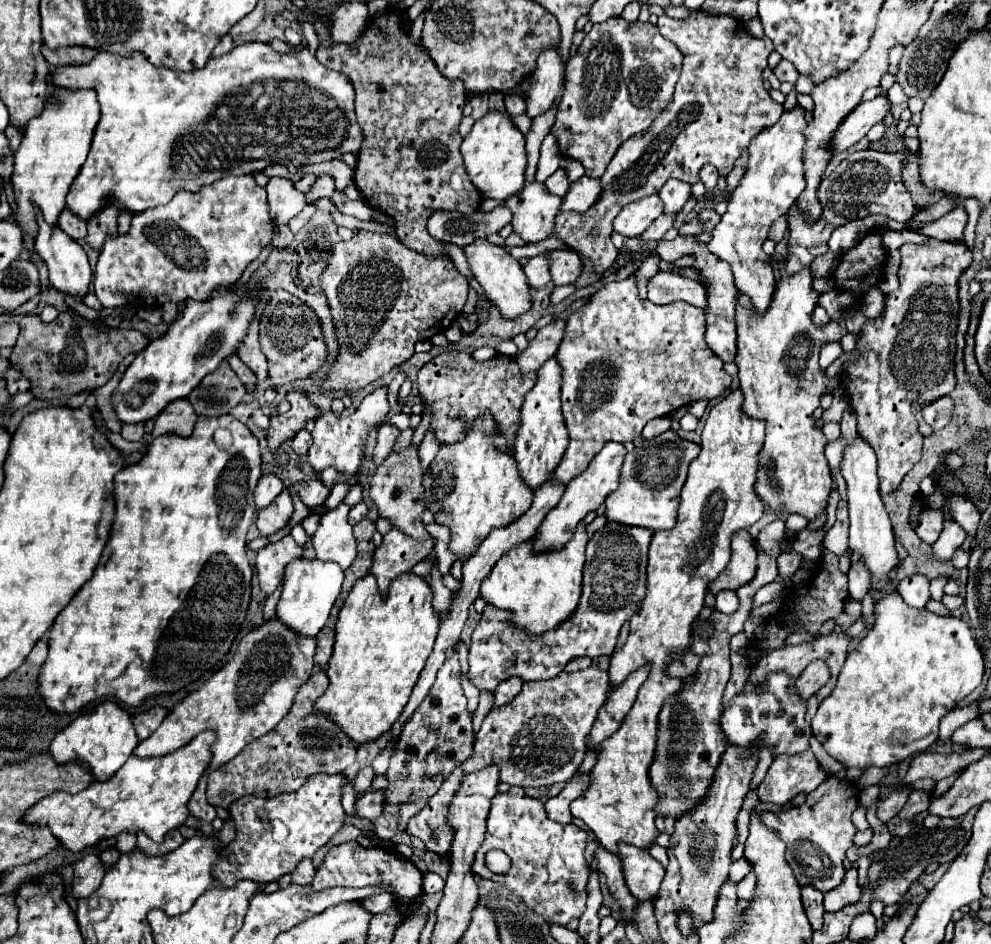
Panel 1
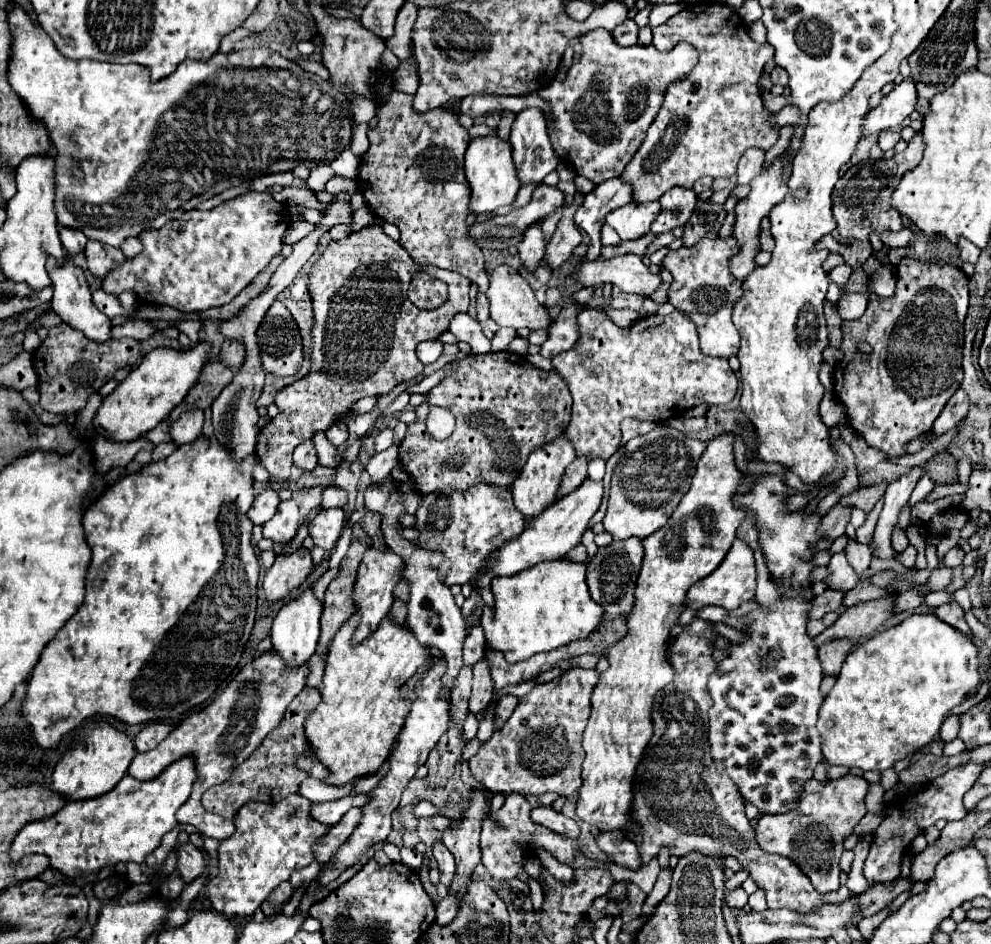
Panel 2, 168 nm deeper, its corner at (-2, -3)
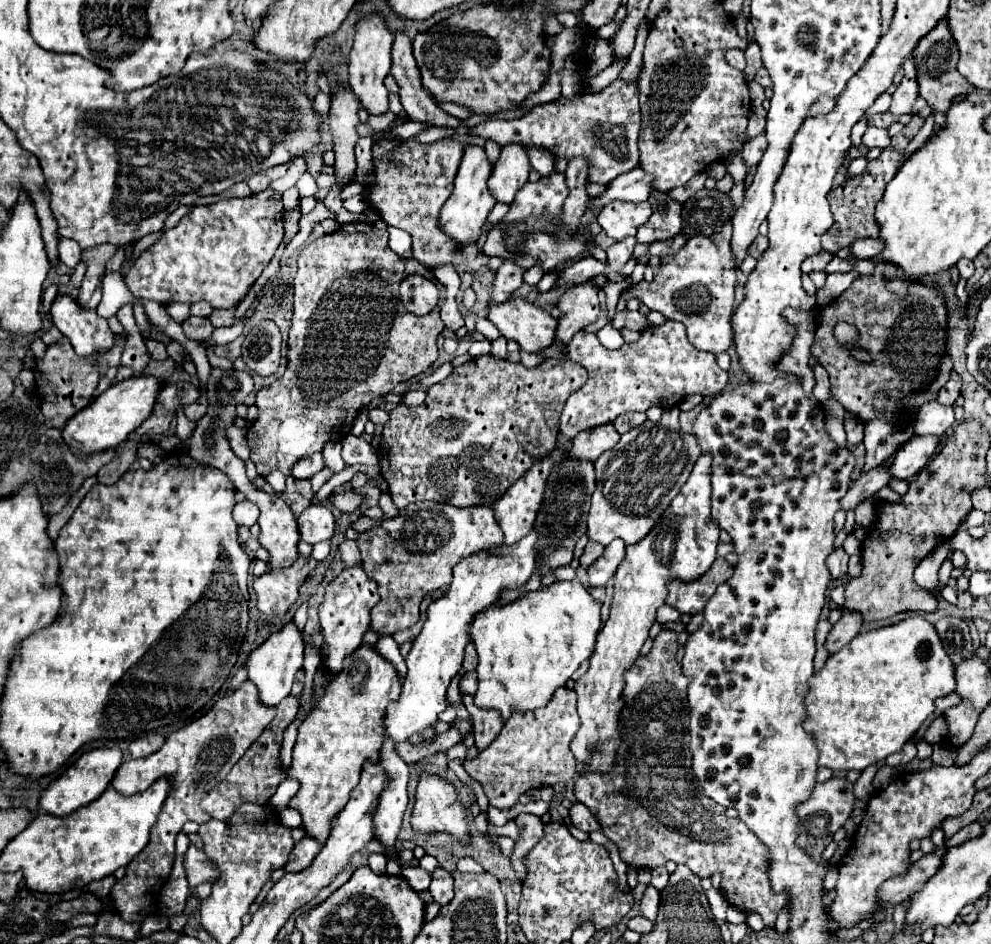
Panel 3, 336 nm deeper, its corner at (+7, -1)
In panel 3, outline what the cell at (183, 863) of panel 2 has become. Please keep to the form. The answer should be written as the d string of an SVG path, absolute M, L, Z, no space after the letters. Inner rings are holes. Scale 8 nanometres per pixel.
M194 845L188 847L184 855L184 865L186 865L186 875L190 889L196 889L200 883L214 883L218 879L218 867L206 857L206 853Z

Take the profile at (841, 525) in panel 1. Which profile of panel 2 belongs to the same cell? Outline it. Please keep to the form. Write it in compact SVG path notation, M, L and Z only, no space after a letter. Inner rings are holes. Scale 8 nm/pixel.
M847 539L847 545L845 545L843 553L845 553L849 565L855 569L857 575L863 575L863 573L869 569L869 563L871 563L871 551L869 551L865 545L857 543L855 539Z

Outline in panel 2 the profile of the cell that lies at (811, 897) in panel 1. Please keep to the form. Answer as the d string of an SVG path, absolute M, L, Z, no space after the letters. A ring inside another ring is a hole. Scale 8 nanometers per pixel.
M695 619L671 643L671 665L675 665L677 675L675 681L655 697L651 713L655 731L635 775L633 809L635 821L643 825L643 833L627 833L627 837L635 841L643 863L649 863L663 845L671 847L671 855L677 857L693 849L701 853L721 853L723 857L735 855L741 865L749 869L757 887L765 889L771 909L787 907L807 915L823 905L823 897L793 861L761 851L735 783L709 751L707 711L711 707L711 695L701 677L709 677L717 669L713 659L715 635L717 631L711 621Z

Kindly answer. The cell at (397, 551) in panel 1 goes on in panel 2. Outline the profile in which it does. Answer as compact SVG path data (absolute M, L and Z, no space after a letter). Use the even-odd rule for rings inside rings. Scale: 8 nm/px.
M369 547L365 551L365 557L359 565L359 573L357 573L357 581L355 581L355 595L353 599L357 601L357 611L361 613L361 623L353 635L353 643L361 643L361 639L365 639L369 633L373 633L381 619L389 613L391 603L393 603L393 589L395 585L401 581L401 571L405 569L405 561L393 553L393 551L377 551L373 547Z

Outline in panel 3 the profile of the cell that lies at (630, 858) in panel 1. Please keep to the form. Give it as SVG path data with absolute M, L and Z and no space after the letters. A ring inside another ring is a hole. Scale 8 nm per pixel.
M574 803L570 807L570 819L572 819L574 827L582 829L584 833L598 831L598 821L594 819L594 815L590 813L590 809L584 803Z

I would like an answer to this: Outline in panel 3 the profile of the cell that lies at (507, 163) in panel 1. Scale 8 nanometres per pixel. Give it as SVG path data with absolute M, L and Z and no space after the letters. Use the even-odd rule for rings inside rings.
M466 147L464 149L464 157L462 157L460 169L458 169L456 179L454 179L454 191L448 197L448 201L444 203L444 207L440 209L440 215L438 215L438 227L458 247L464 247L468 243L476 243L480 239L482 227L486 223L486 217L496 205L494 197L490 195L490 191L486 187L490 171L492 171L492 165L488 163L488 157L486 157L482 147Z

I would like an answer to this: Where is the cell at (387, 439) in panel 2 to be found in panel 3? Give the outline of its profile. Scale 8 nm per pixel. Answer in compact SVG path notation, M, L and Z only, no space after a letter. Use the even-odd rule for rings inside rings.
M346 435L346 439L342 439L342 459L346 465L356 465L356 463L368 463L368 465L376 465L378 457L372 453L370 443L364 437L356 437L356 435Z

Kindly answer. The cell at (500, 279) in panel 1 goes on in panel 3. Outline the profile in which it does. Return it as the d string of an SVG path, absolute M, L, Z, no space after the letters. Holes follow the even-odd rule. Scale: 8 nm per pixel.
M510 297L498 307L488 307L490 321L498 327L502 337L512 339L522 351L540 353L556 339L558 321L544 309Z

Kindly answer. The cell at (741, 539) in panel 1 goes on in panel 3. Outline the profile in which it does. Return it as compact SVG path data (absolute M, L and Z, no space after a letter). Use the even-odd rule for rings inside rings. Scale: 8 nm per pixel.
M718 557L712 563L710 571L706 571L706 575L702 575L702 579L696 579L694 583L670 581L666 603L670 607L678 609L680 613L698 615L704 609L704 605L708 603L708 599L714 595L716 587L720 583L724 583L726 579L730 579L732 573L734 573L734 569L722 557Z

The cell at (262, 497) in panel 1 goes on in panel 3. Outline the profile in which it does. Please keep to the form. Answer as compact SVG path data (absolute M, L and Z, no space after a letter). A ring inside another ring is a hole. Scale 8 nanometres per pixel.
M248 499L238 501L236 507L234 507L234 521L236 521L238 525L252 527L252 525L258 521L258 515L260 515L258 507L256 507L254 503L250 503Z

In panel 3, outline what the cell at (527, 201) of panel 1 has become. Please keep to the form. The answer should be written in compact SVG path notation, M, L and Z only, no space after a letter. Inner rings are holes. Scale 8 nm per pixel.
M504 261L492 281L492 295L490 295L488 305L498 305L510 299L510 295L522 285L522 275L524 271L520 267L514 267L514 263Z

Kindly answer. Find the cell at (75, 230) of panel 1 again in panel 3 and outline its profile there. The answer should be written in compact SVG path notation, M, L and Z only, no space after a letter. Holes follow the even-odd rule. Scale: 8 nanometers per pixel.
M60 239L58 253L60 253L60 261L70 269L74 269L82 259L82 247L78 247L78 243L70 239Z

